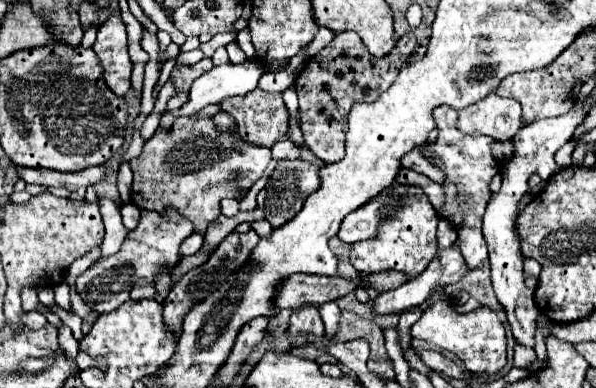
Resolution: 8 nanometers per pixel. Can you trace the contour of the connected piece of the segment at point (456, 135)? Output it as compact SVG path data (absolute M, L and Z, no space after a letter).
M437 107L433 111L437 129L439 129L439 141L433 145L427 145L427 151L433 151L439 155L437 161L433 161L437 167L443 169L447 175L447 181L443 185L445 189L445 207L443 207L443 219L447 219L459 235L459 249L469 265L469 269L475 269L479 263L487 261L489 253L485 247L485 239L481 233L481 217L485 213L485 207L491 199L491 189L489 183L493 175L499 173L499 163L491 155L493 139L487 135L465 135L457 131L457 111L451 107Z

